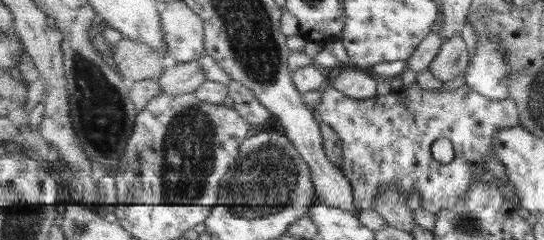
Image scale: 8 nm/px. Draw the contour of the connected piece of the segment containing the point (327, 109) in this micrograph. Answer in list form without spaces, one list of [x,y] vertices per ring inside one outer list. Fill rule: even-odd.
[[[414,83],[409,88],[401,88],[400,90],[390,91],[386,95],[376,95],[372,98],[366,100],[358,100],[357,98],[350,98],[346,96],[341,90],[331,87],[322,89],[323,97],[321,103],[314,110],[319,115],[319,119],[322,124],[330,125],[337,133],[338,136],[342,139],[343,142],[343,152],[344,160],[341,162],[341,168],[346,171],[347,177],[352,183],[352,188],[354,188],[354,204],[359,208],[370,208],[372,209],[381,191],[382,187],[387,187],[388,185],[398,185],[399,189],[402,189],[405,192],[405,197],[407,198],[408,194],[412,194],[414,190],[418,190],[422,207],[434,214],[437,214],[438,211],[442,209],[452,209],[456,208],[459,198],[462,195],[466,194],[466,191],[478,181],[474,180],[474,174],[484,172],[484,156],[492,154],[491,148],[493,147],[493,140],[495,139],[496,133],[500,132],[502,129],[514,128],[521,124],[521,113],[518,110],[517,102],[511,96],[504,100],[490,100],[485,96],[482,96],[481,93],[476,92],[470,85],[465,83],[463,86],[458,87],[457,89],[445,91],[443,89],[439,90],[424,90],[420,87],[420,84]],[[438,138],[448,138],[454,148],[454,158],[449,164],[444,165],[440,164],[438,160],[434,160],[432,156],[432,144],[438,140]]]

